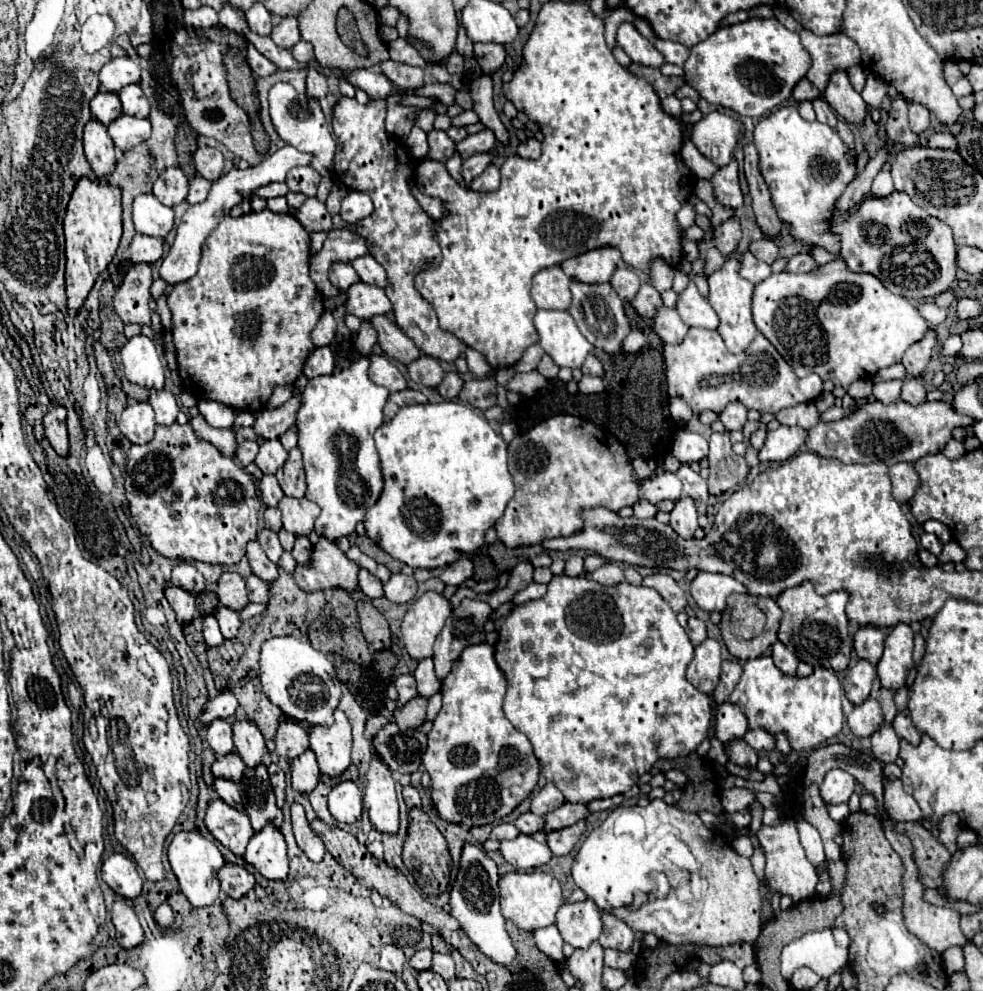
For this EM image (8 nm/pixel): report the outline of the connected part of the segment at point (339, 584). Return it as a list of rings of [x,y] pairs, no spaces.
[[[320,538],[312,548],[310,566],[306,572],[306,582],[310,588],[306,592],[342,588],[348,592],[358,590],[358,570],[360,566],[346,558],[346,554],[330,540]]]

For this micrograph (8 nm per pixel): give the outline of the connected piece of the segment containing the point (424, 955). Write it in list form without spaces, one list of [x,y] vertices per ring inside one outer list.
[[[420,950],[420,952],[416,952],[416,954],[410,958],[410,966],[412,966],[416,972],[430,970],[430,966],[432,966],[432,950]]]

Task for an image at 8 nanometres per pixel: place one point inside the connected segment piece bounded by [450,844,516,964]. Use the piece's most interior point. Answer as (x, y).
(474, 902)

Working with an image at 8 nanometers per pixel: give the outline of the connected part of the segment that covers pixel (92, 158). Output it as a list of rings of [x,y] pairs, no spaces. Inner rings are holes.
[[[90,120],[84,128],[84,154],[96,178],[106,178],[116,166],[114,142],[102,122]]]

